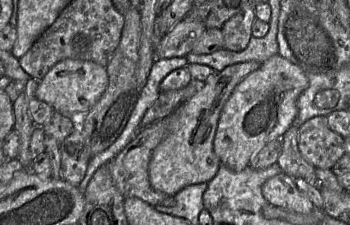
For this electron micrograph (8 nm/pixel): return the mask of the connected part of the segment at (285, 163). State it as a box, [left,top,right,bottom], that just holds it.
[276,122,317,184]

